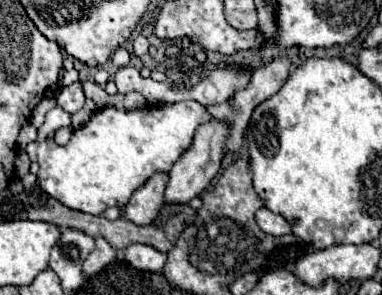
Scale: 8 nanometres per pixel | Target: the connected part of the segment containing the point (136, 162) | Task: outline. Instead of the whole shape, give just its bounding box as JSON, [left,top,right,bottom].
[25,101,211,215]

